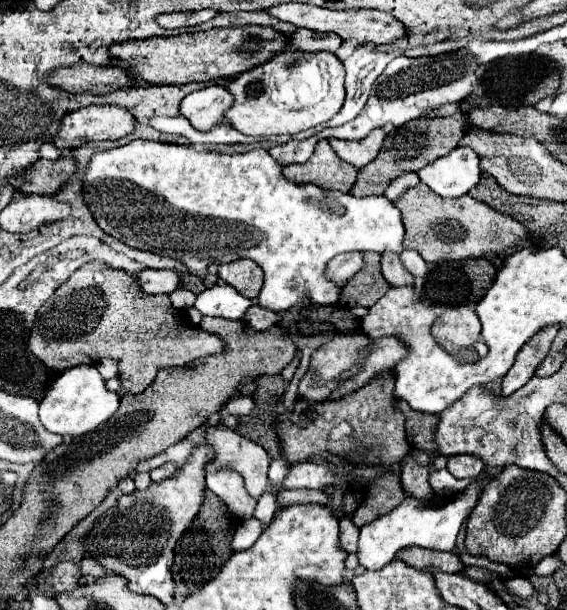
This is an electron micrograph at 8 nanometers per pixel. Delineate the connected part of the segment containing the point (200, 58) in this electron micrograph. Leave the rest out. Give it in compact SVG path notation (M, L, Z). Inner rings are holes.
M242 26L242 28L214 28L194 34L152 36L146 40L128 40L112 46L110 52L122 62L130 64L130 74L148 84L188 84L214 82L218 78L236 78L246 70L262 66L276 54L290 46L290 38L270 26Z

